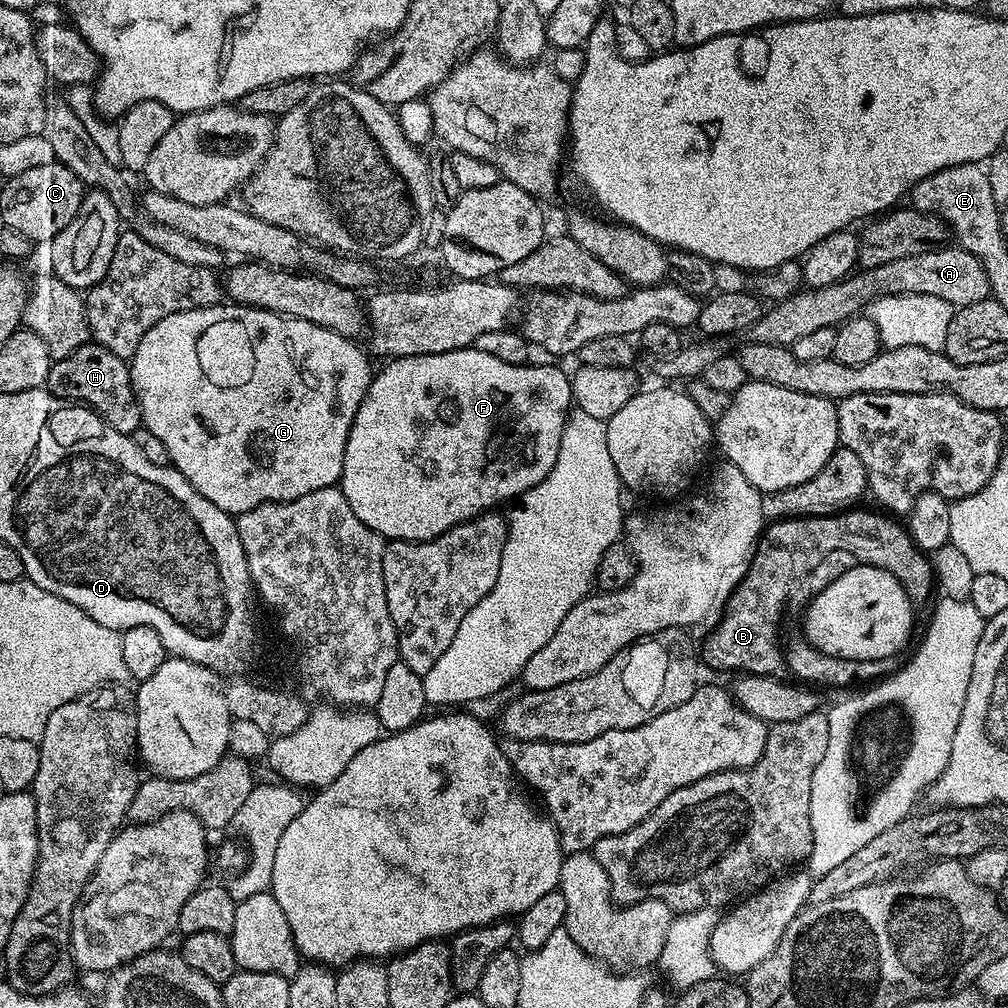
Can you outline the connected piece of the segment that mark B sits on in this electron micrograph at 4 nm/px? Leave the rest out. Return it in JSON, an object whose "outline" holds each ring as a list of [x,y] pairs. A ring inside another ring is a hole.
{"outline":[[[840,510],[835,514],[785,518],[769,523],[760,533],[760,539],[756,542],[756,550],[752,553],[752,560],[748,563],[748,569],[742,582],[733,590],[728,603],[719,613],[721,616],[720,621],[716,624],[716,629],[704,640],[703,663],[705,660],[712,668],[733,668],[733,673],[736,674],[783,677],[786,665],[782,640],[780,644],[780,615],[784,612],[784,604],[786,608],[792,588],[798,582],[798,578],[810,574],[810,570],[814,570],[814,566],[818,566],[819,560],[826,558],[826,554],[831,554],[833,550],[840,550],[840,540],[844,540],[844,536],[856,536],[856,552],[860,552],[860,560],[864,556],[876,556],[876,560],[880,560],[882,570],[905,581],[909,596],[913,598],[921,596],[924,600],[930,599],[929,601],[933,599],[934,577],[929,553],[920,549],[914,541],[908,544],[912,538],[903,523],[894,519],[890,524],[884,524],[884,528],[880,528],[880,524],[876,524],[876,520],[872,520],[872,510]],[[860,520],[864,520],[864,524],[868,524],[868,536],[864,536],[864,532],[860,532]]]}

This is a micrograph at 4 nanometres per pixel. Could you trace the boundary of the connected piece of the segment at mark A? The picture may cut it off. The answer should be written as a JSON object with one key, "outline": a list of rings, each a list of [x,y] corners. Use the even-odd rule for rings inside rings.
{"outline":[[[941,246],[928,252],[914,254],[910,258],[898,258],[877,268],[866,268],[821,288],[804,288],[785,300],[777,300],[752,326],[743,332],[747,343],[766,342],[791,346],[797,338],[814,330],[836,328],[857,314],[863,313],[879,296],[902,294],[930,294],[942,298],[953,309],[965,308],[974,302],[982,302],[990,296],[990,278],[982,262],[974,254],[959,246]]]}

